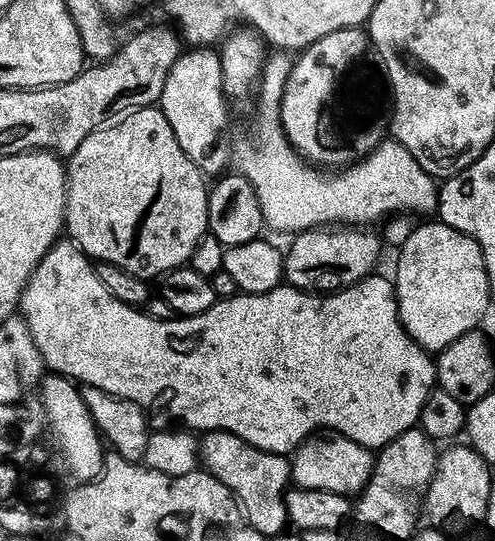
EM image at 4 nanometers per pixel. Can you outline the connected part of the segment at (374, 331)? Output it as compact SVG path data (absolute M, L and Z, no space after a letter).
M61 237L39 260L37 268L31 273L21 294L19 314L29 326L33 340L40 347L46 364L57 370L54 372L64 373L68 378L90 387L98 387L100 391L105 391L109 395L118 395L120 399L130 399L151 413L153 411L163 413L173 419L182 419L186 423L182 424L194 432L226 431L249 442L251 446L276 455L288 456L296 451L306 439L322 429L345 435L351 441L370 449L386 447L392 439L399 437L410 427L418 426L423 405L431 392L435 390L437 383L434 356L425 348L420 347L405 331L405 326L401 323L401 314L397 308L397 289L394 280L392 278L384 279L380 273L368 275L358 283L326 295L301 291L297 287L288 285L276 287L267 293L255 293L254 295L238 293L230 299L213 303L211 309L198 315L174 317L171 321L159 321L144 310L129 307L123 301L111 297L111 293L107 293L107 285L103 285L103 281L99 281L89 256L76 243Z

